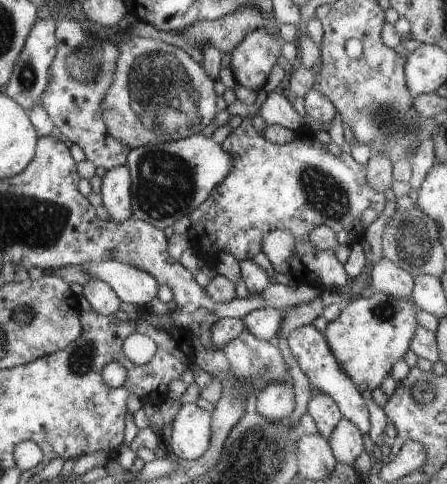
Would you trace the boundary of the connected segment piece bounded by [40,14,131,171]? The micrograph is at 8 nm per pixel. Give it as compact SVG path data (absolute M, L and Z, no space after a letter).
M68 16L55 19L55 37L57 40L56 54L52 59L52 80L43 92L40 105L49 114L54 126L60 129L65 141L69 145L78 144L84 151L85 159L93 162L97 167L102 166L107 171L126 164L130 147L118 142L107 133L106 125L102 120L102 111L99 109L99 104L102 102L103 94L110 86L113 79L114 69L119 57L119 50L116 45L113 45L105 35L88 35L90 33L82 30L82 25L74 22Z

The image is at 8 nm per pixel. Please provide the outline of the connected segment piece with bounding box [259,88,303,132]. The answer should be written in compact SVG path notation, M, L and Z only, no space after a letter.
M282 88L272 91L266 97L259 113L267 123L288 126L295 132L303 128L302 118L300 118L298 112L292 107Z

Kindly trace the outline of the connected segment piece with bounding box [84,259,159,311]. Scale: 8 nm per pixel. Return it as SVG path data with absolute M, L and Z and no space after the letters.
M112 259L93 261L84 266L94 279L107 282L121 302L136 306L141 311L156 298L158 281L147 272Z

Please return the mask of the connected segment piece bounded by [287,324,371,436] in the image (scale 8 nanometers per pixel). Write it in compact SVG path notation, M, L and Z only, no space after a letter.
M312 324L296 327L287 338L288 346L298 362L302 372L309 378L311 386L330 395L338 405L344 419L349 420L358 427L358 430L366 436L371 431L371 422L366 399L356 389L351 378L340 368L325 336Z

